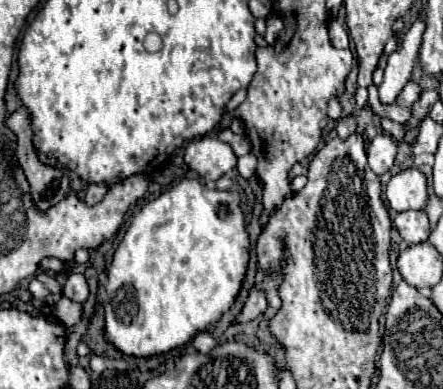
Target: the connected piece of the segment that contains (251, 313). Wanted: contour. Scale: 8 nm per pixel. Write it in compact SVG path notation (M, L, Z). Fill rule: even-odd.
M252 289L250 297L248 297L244 309L242 309L242 313L236 317L236 323L248 323L248 321L260 317L266 311L266 307L268 307L268 301L266 301L264 291Z

